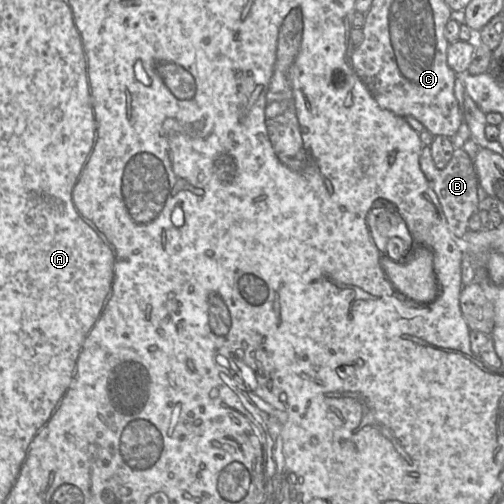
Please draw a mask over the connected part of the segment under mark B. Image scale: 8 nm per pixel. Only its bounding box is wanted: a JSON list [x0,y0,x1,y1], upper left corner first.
[419,146,480,239]

